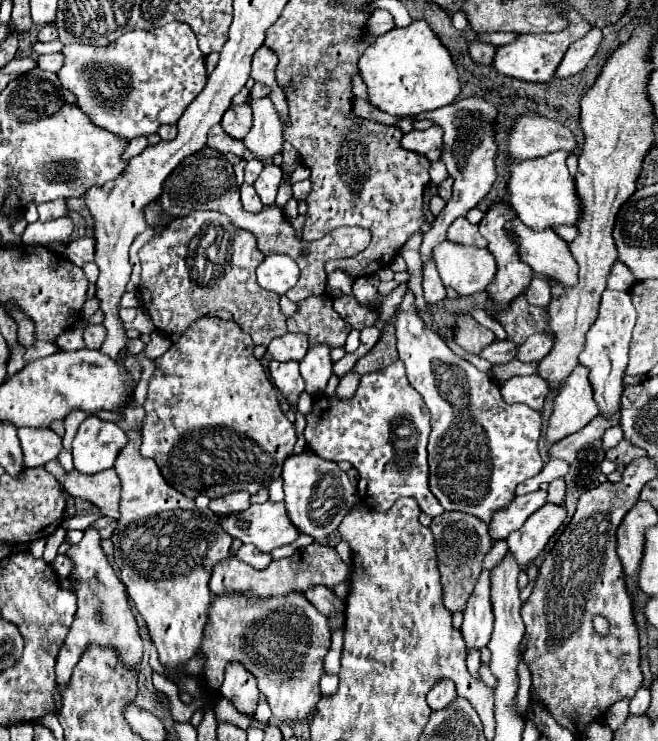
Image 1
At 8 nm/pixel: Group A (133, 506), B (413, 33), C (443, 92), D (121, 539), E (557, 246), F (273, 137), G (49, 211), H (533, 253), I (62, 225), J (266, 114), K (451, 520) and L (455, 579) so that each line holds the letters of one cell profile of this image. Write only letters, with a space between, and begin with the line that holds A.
A D
B C
E H
F J
G
I
K L

